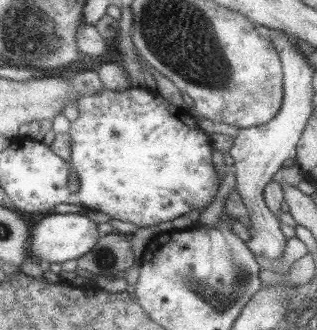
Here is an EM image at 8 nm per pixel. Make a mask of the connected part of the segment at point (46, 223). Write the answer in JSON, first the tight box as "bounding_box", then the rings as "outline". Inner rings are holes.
{"bounding_box":[29,210,101,264],"outline":[[[69,210],[63,213],[46,214],[37,222],[32,222],[29,247],[35,255],[35,259],[49,261],[49,263],[62,264],[64,261],[79,260],[91,251],[101,234],[97,230],[97,223],[77,211]]]}

